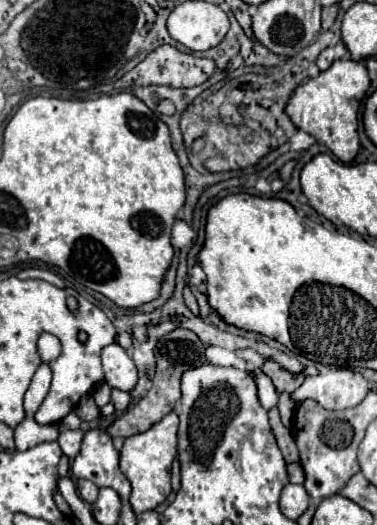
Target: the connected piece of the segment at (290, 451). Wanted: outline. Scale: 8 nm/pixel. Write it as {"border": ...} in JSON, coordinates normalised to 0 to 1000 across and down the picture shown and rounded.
{"border":[[[714,781],[714,800],[719,800],[719,815],[724,815],[724,827],[735,834],[735,846],[751,861],[751,869],[761,872],[761,880],[772,880],[772,872],[793,872],[788,865],[788,850],[782,850],[782,834],[772,830],[767,815],[756,815],[740,800],[740,785],[735,781]]]}

